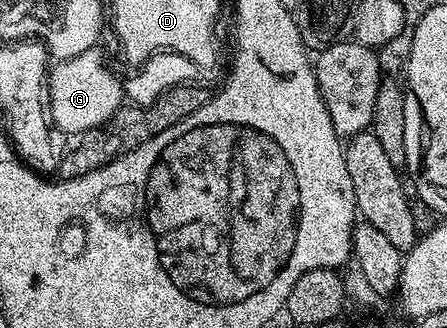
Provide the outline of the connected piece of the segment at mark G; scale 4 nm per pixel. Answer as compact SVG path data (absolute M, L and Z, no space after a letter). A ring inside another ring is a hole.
M101 49L80 52L80 56L72 56L55 61L48 70L48 117L55 127L58 126L66 134L81 136L92 128L105 126L107 120L121 110L123 79L110 71Z

